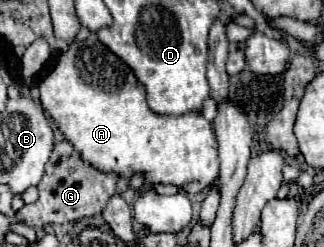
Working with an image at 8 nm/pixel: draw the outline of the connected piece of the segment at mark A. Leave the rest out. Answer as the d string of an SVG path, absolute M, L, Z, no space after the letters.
M90 34L84 42L72 42L70 48L60 54L56 68L40 82L38 88L42 108L88 166L100 172L114 172L122 178L142 174L146 188L152 188L154 184L174 184L192 194L208 190L218 180L220 162L212 124L208 124L202 114L194 112L184 116L154 114L148 108L146 92L134 78L132 70L104 44L100 44L96 34Z

